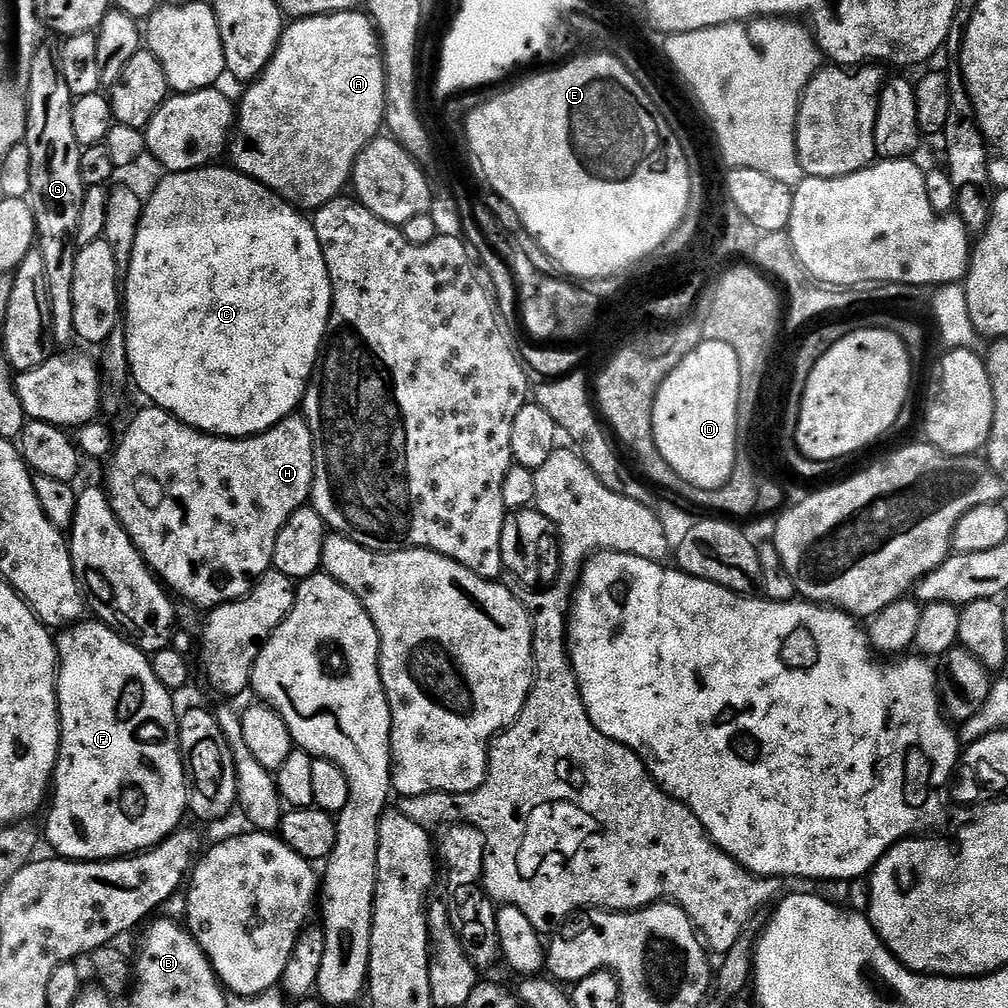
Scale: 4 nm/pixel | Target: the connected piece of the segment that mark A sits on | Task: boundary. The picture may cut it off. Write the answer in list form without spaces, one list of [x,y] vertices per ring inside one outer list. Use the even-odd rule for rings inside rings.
[[[360,10],[330,12],[326,16],[306,16],[293,19],[280,35],[280,44],[276,48],[274,58],[266,66],[266,70],[245,87],[248,89],[245,90],[244,97],[238,100],[238,115],[234,131],[230,137],[230,143],[226,149],[227,155],[232,155],[232,160],[230,160],[231,167],[244,176],[254,177],[260,184],[265,184],[270,191],[277,192],[289,204],[300,210],[318,209],[326,202],[335,200],[337,196],[341,195],[349,187],[352,171],[356,165],[357,158],[362,154],[362,150],[369,142],[377,139],[385,127],[384,62],[380,58],[371,60],[368,57],[368,48],[373,47],[375,49],[377,44],[378,36],[374,31],[374,25],[371,19]]]

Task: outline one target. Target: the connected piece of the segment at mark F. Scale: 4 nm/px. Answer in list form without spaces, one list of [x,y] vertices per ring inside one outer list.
[[[81,622],[79,624],[73,625],[71,628],[65,628],[59,633],[58,639],[56,640],[56,650],[58,653],[58,671],[56,674],[56,701],[60,704],[60,756],[56,759],[56,770],[54,773],[54,791],[50,796],[50,808],[52,804],[52,813],[48,816],[48,836],[46,832],[46,840],[52,843],[52,848],[57,857],[63,858],[65,860],[79,860],[81,862],[95,862],[98,860],[114,860],[117,858],[123,858],[126,856],[131,856],[138,852],[143,852],[149,848],[156,847],[157,844],[162,843],[169,834],[177,831],[181,827],[184,812],[189,811],[188,807],[188,790],[190,787],[189,777],[186,775],[186,764],[182,759],[182,753],[175,743],[172,744],[168,740],[160,740],[157,744],[151,744],[150,741],[144,740],[144,736],[140,731],[149,724],[152,728],[161,728],[162,731],[168,732],[177,727],[178,724],[178,707],[174,701],[173,693],[166,690],[166,686],[162,686],[162,682],[158,682],[158,678],[154,678],[154,670],[152,669],[151,659],[145,653],[141,652],[139,648],[135,648],[133,644],[129,644],[128,641],[124,640],[119,634],[116,633],[112,628],[107,628],[106,625],[99,622],[91,622],[92,624],[87,624],[87,622]]]

